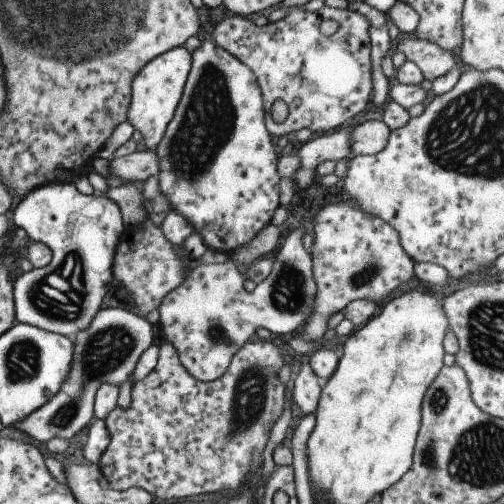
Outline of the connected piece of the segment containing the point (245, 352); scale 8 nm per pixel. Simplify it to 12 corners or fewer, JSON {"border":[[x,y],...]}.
{"border":[[280,341],[198,382],[163,342],[105,418],[109,487],[238,490],[284,412]]}

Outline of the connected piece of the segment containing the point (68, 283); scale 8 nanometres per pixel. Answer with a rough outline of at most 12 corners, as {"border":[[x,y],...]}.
{"border":[[75,183],[11,224],[53,252],[13,282],[16,322],[75,339],[113,290],[120,207]]}

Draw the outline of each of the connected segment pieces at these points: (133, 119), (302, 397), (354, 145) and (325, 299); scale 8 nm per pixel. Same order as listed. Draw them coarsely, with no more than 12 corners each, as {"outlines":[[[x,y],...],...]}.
{"outlines":[[[176,47],[132,81],[127,121],[146,150],[179,105],[192,53]],[[303,359],[294,373],[292,398],[300,414],[314,414],[323,381]],[[371,116],[354,125],[351,156],[373,155],[388,142],[390,128]],[[358,204],[324,206],[304,341],[352,301],[422,285],[398,232]]]}

